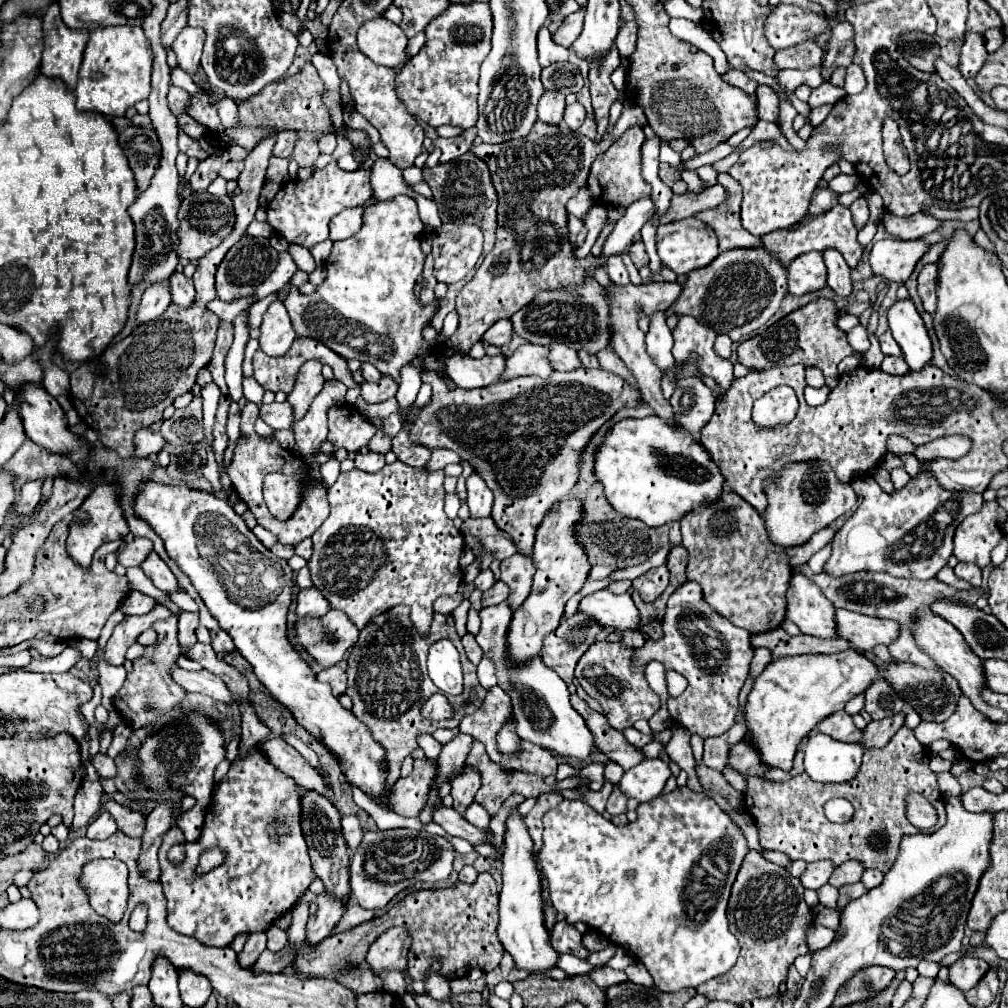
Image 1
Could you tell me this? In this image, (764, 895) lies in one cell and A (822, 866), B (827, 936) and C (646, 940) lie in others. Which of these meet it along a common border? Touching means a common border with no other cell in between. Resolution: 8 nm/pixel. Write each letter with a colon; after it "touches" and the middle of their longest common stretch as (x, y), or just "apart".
A: touches (801, 883)
B: touches (807, 935)
C: touches (728, 925)

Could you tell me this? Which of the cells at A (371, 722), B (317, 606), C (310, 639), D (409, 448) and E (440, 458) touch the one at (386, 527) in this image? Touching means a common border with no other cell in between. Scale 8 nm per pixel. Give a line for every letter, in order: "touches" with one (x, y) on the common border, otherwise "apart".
A: touches (409, 618)
B: touches (324, 596)
C: touches (348, 617)
D: touches (410, 465)
E: touches (432, 470)

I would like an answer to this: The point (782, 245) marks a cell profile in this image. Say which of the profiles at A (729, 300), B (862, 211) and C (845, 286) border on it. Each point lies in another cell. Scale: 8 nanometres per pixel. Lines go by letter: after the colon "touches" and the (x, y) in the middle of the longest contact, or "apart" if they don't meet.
A: touches (773, 257)
B: touches (852, 219)
C: touches (841, 254)

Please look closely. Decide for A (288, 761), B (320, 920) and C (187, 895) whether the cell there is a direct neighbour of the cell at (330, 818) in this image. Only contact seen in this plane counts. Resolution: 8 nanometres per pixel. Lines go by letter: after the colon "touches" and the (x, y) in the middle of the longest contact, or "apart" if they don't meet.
A: touches (315, 791)
B: touches (335, 897)
C: touches (304, 836)

